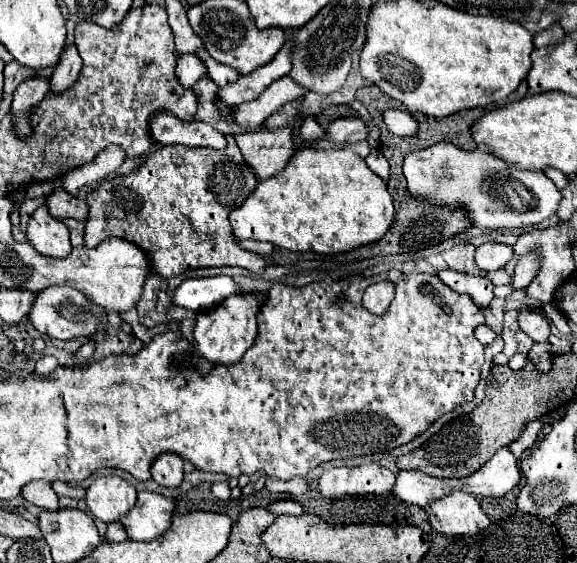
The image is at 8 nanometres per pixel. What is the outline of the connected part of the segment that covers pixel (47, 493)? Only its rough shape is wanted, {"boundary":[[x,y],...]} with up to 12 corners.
{"boundary":[[28,483],[22,497],[58,509],[58,495],[46,483]]}

